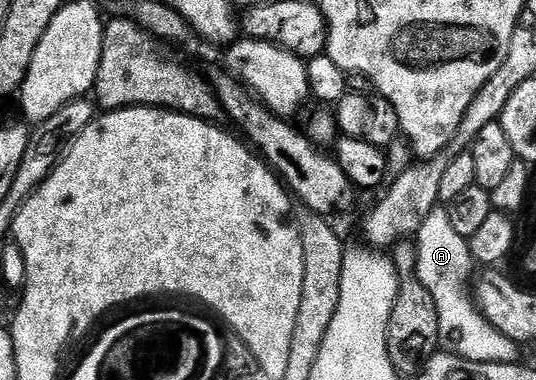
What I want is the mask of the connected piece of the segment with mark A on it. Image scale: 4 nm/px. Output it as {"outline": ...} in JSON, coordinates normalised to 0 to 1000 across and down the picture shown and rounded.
{"outline":[[[815,539],[797,566],[776,618],[776,726],[810,784],[819,826],[819,913],[834,932],[894,958],[961,958],[970,939],[968,903],[955,897],[920,861],[875,779],[873,718],[884,682],[875,634],[840,589],[834,545]]]}

